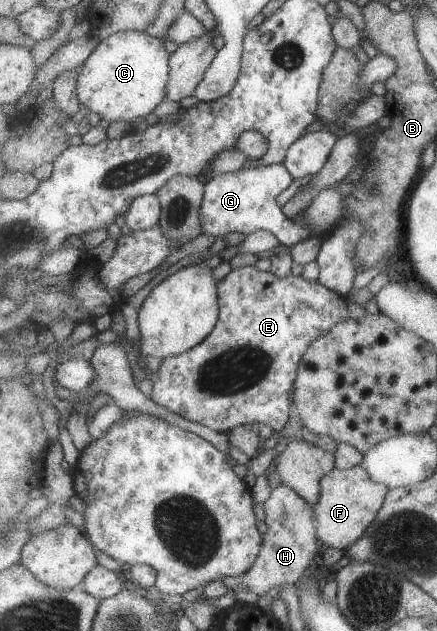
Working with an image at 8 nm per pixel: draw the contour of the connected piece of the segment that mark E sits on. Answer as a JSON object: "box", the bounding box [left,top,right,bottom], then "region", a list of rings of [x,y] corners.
{"box":[150,266,349,435],"region":[[[255,266],[233,269],[225,279],[219,281],[217,293],[220,310],[215,329],[193,349],[161,361],[159,379],[153,384],[150,398],[171,413],[226,435],[234,427],[247,424],[257,428],[269,425],[276,434],[285,427],[292,417],[290,414],[296,411],[293,385],[297,381],[297,369],[303,355],[321,334],[325,335],[337,323],[349,319],[348,301],[320,281],[309,281],[302,275],[292,274],[283,278],[270,271],[259,271]]]}

